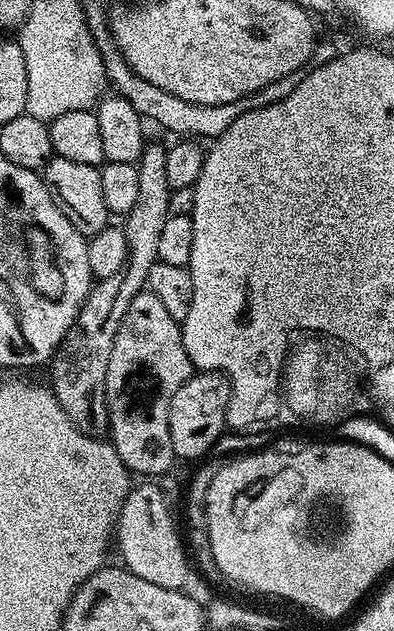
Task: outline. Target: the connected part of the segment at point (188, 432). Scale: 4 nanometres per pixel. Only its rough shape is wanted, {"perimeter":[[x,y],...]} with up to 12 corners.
{"perimeter":[[195,371],[168,410],[175,457],[197,461],[227,431],[230,380]]}

